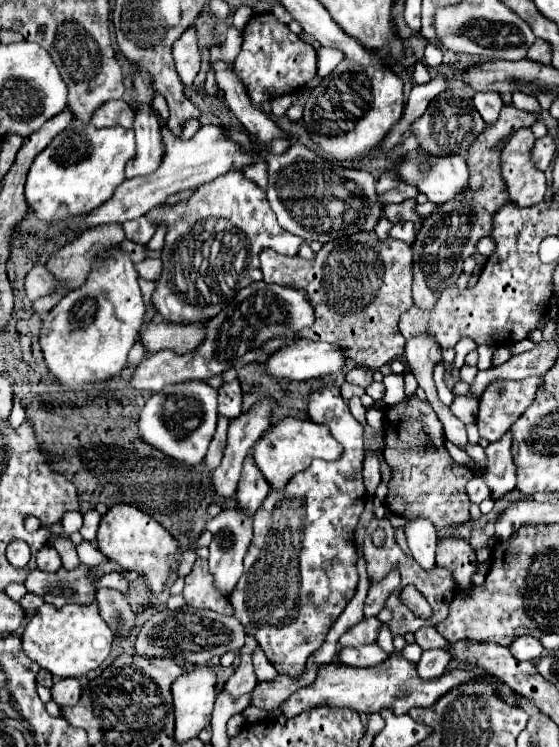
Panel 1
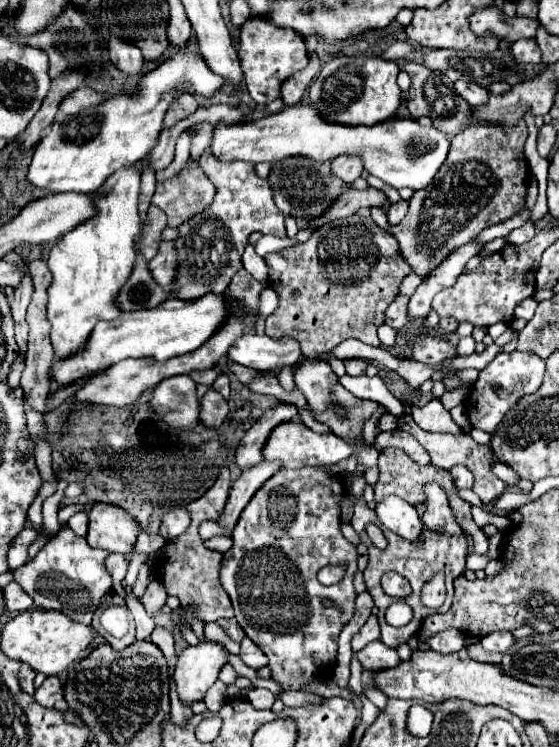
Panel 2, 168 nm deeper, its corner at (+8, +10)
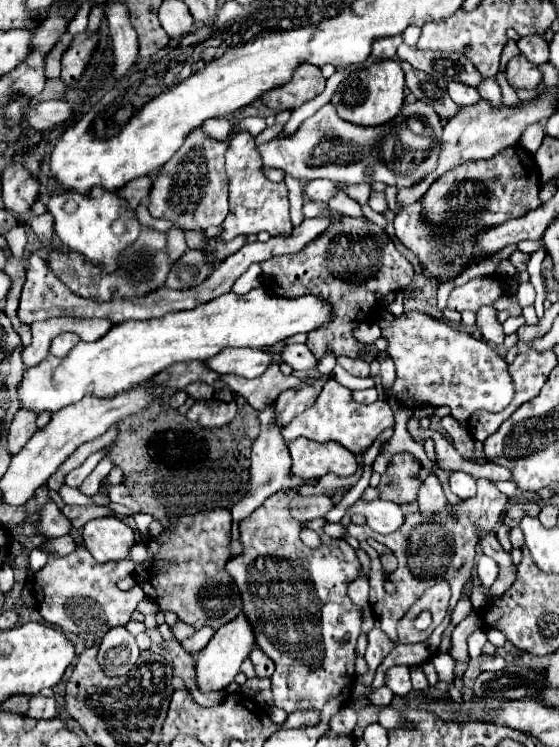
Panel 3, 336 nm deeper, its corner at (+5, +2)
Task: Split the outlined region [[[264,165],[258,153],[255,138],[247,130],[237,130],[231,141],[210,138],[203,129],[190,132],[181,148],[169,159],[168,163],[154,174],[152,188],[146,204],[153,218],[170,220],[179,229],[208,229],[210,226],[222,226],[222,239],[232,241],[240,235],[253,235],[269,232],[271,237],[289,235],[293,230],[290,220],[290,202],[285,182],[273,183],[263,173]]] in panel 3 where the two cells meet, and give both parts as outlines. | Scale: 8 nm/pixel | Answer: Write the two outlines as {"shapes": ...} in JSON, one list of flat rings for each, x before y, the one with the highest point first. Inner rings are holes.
{"shapes":[[[203,129,190,132,181,148,154,174,146,204,153,218,170,220,179,229,208,229,222,226,229,214,227,141,214,140]],[[247,130,233,134,226,152,226,177,228,177,229,214,222,225,222,239,232,241,240,235,269,232,271,237,289,235,293,230,290,220,290,202,285,182,273,183,263,173,264,165,258,153,255,138]]]}

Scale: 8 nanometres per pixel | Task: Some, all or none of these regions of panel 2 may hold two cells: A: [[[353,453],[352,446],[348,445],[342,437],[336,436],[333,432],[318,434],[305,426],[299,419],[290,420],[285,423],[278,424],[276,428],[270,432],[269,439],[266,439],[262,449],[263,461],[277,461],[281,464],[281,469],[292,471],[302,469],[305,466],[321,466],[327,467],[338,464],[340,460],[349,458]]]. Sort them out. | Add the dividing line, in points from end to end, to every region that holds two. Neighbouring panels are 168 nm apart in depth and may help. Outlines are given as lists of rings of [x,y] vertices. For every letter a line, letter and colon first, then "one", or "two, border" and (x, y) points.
A: one

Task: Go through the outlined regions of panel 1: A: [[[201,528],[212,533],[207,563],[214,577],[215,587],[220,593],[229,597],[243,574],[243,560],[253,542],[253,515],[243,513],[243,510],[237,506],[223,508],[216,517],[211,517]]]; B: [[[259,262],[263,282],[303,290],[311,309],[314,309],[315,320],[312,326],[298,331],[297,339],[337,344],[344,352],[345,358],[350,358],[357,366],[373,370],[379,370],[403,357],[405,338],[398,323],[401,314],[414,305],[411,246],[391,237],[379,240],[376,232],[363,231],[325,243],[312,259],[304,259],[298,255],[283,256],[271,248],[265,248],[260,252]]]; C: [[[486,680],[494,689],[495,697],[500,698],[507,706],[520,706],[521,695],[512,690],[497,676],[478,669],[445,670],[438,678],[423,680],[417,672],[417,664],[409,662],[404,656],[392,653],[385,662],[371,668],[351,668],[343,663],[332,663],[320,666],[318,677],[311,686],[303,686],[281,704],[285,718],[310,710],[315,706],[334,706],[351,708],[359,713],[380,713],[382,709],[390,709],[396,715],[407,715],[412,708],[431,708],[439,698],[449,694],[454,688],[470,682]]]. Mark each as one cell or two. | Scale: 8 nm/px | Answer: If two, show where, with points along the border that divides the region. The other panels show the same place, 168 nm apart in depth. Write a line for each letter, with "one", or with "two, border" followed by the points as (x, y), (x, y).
A: one
B: one
C: one

